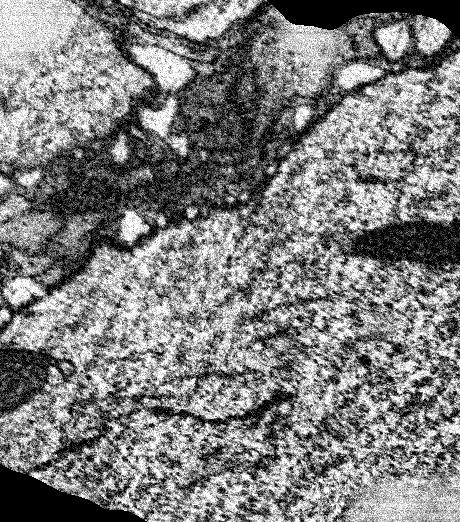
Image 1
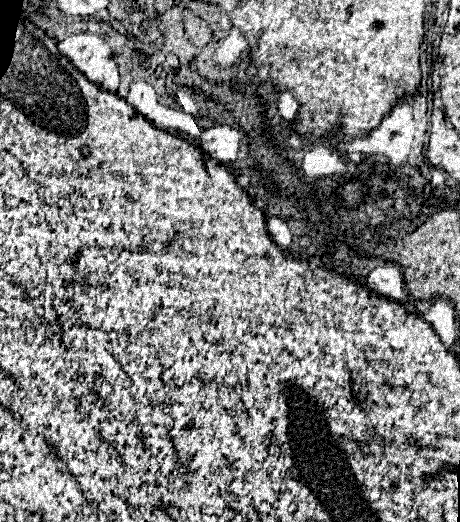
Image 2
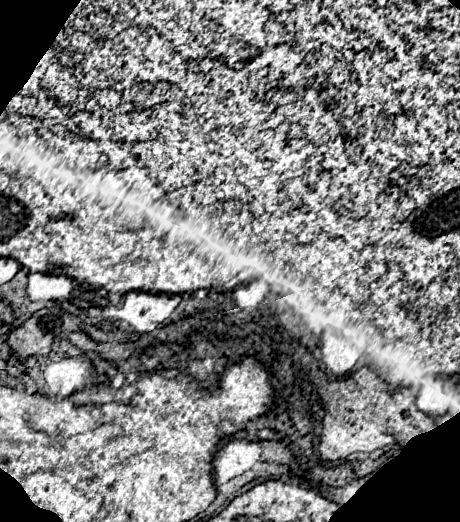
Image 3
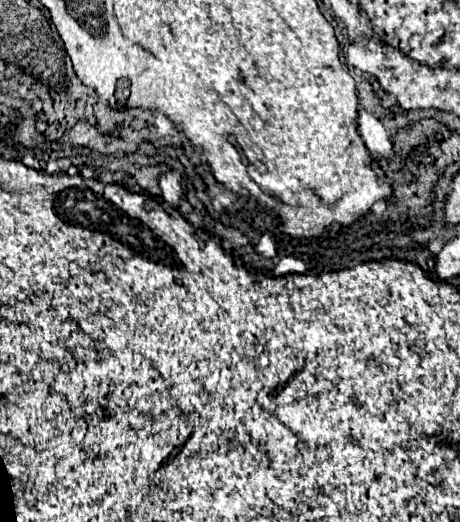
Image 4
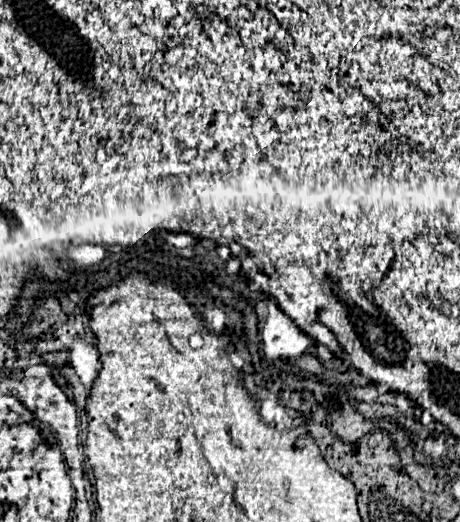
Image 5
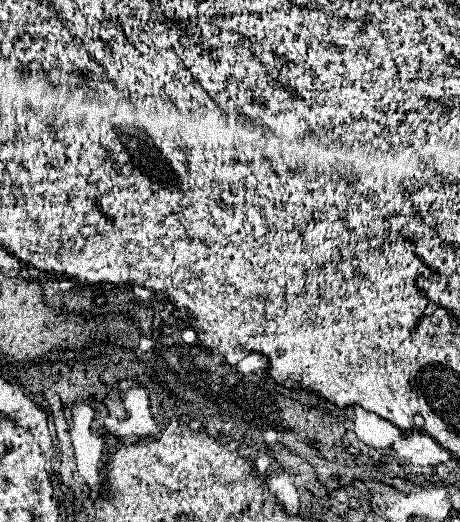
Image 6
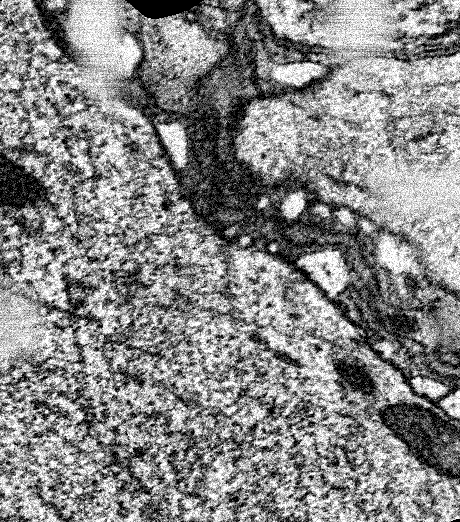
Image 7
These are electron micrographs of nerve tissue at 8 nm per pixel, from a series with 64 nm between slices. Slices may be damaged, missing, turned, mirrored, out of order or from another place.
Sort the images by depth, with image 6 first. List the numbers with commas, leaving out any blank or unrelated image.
6, 1, 2, 3, 7, 5, 4

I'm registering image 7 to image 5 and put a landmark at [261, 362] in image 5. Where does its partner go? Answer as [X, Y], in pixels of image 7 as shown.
[339, 248]

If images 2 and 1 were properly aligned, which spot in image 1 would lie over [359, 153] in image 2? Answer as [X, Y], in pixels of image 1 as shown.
[182, 108]

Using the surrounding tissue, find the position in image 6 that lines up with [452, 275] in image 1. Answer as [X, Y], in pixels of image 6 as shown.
[120, 81]

